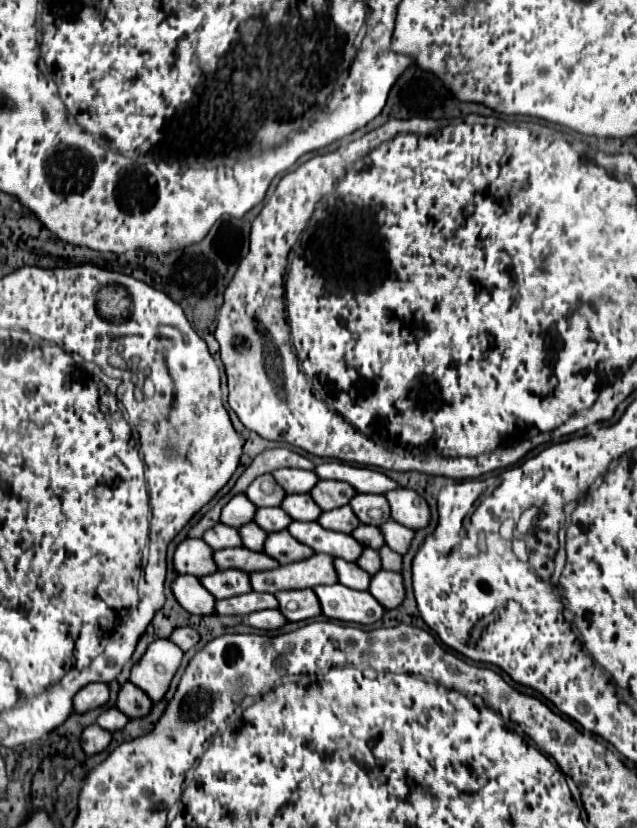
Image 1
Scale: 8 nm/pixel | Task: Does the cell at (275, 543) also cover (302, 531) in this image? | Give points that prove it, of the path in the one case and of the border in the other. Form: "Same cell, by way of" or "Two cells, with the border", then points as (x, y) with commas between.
Two cells, with the border (286, 529), (294, 538), (296, 538), (296, 540), (298, 540), (298, 542), (306, 544), (306, 546), (309, 546), (315, 553)

